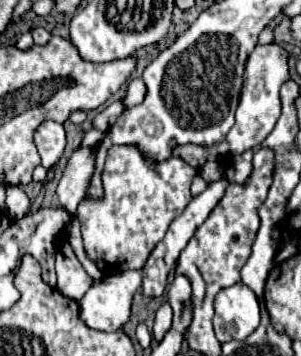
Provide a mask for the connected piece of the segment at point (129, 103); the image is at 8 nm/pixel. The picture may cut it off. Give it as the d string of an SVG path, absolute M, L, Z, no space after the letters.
M133 79L133 81L127 85L127 93L125 93L125 97L121 99L121 103L123 103L125 107L135 107L135 105L139 105L139 103L143 101L143 97L145 97L145 85L143 85L143 81L141 81L141 79Z

